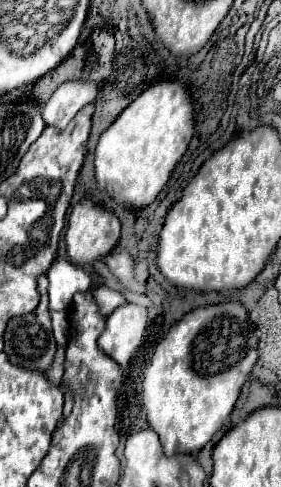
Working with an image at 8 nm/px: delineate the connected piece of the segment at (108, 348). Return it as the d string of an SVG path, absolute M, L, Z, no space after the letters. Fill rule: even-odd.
M125 303L107 317L107 327L99 337L99 349L119 367L127 367L147 329L147 309Z

